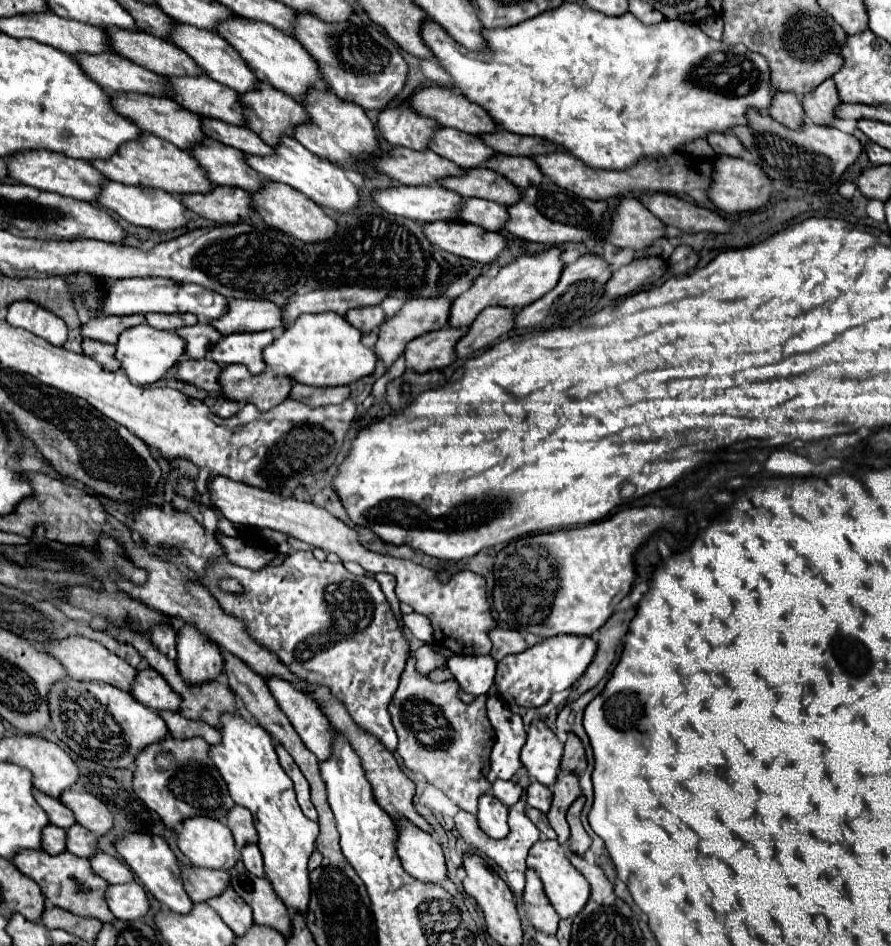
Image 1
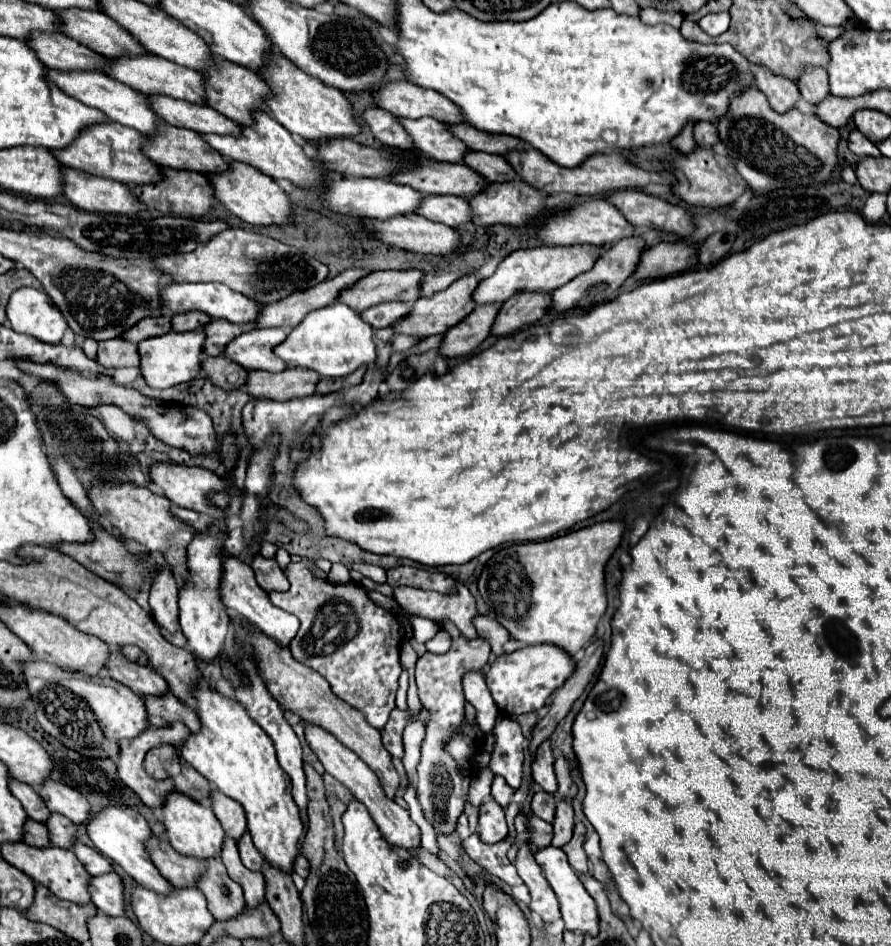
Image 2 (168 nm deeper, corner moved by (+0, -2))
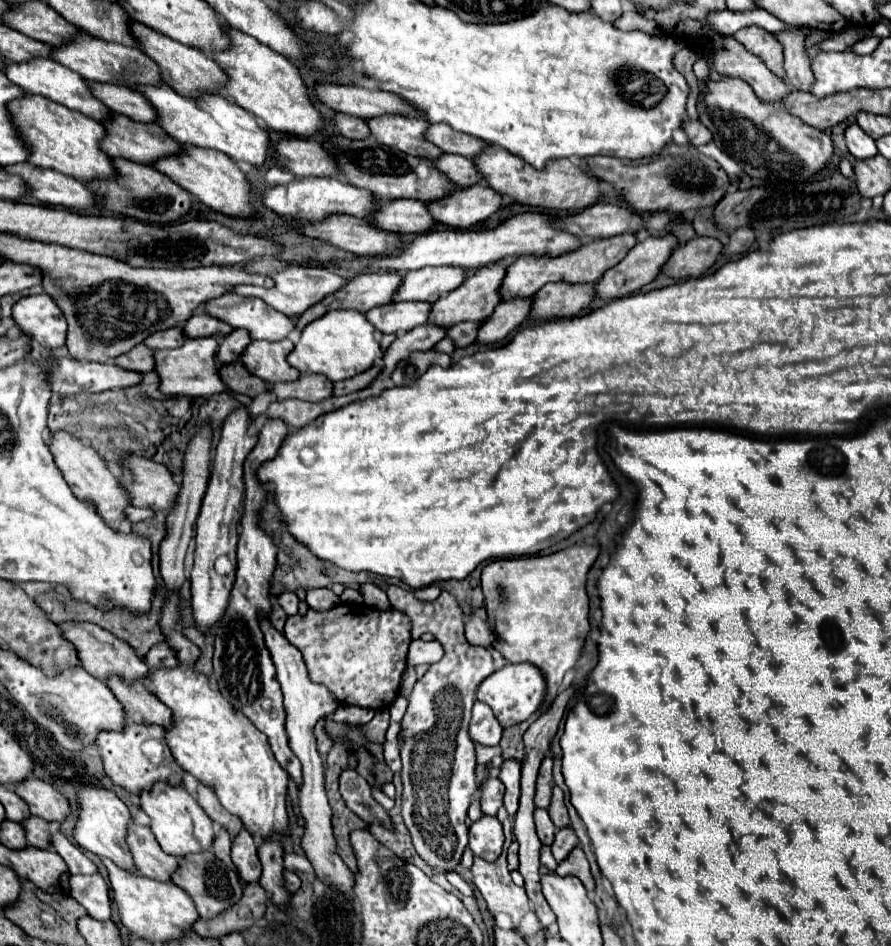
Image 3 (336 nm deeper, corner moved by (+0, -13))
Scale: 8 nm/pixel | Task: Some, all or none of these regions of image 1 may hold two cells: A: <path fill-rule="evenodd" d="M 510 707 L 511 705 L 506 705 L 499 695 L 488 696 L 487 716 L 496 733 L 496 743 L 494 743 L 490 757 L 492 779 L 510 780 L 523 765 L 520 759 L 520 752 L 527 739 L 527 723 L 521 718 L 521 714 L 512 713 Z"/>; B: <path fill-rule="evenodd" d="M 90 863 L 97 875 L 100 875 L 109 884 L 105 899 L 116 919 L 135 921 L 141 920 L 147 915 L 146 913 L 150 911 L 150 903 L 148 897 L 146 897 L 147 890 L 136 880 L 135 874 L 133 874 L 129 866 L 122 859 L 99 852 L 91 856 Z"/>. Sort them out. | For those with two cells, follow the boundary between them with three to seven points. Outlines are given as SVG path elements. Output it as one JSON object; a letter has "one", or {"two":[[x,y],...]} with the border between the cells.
{"A":"one","B":{"two":[[135,878],[131,882],[109,885]]}}

